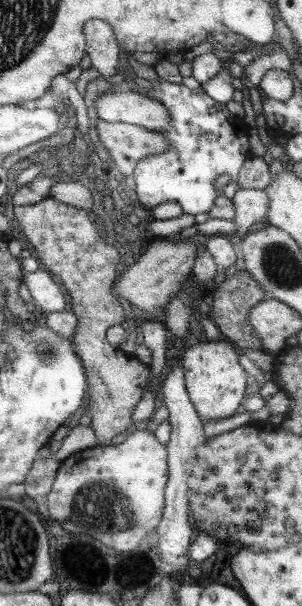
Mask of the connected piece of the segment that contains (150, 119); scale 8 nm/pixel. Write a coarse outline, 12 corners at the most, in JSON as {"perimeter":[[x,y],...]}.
{"perimeter":[[130,90],[103,93],[96,113],[106,123],[163,133],[161,102]]}

